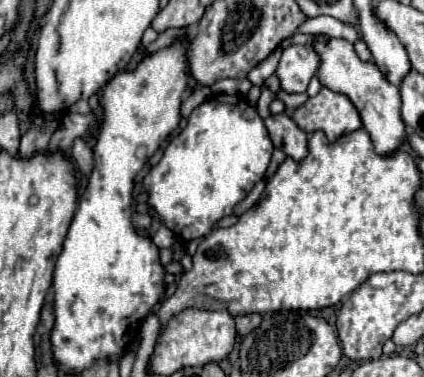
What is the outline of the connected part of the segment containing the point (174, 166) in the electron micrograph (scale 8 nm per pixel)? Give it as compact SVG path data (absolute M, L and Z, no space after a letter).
M215 95L193 109L185 129L169 143L161 161L143 179L143 191L149 193L149 205L159 213L161 223L177 237L193 241L197 237L205 237L219 219L233 213L233 207L263 177L271 153L273 143L255 107L241 95Z

